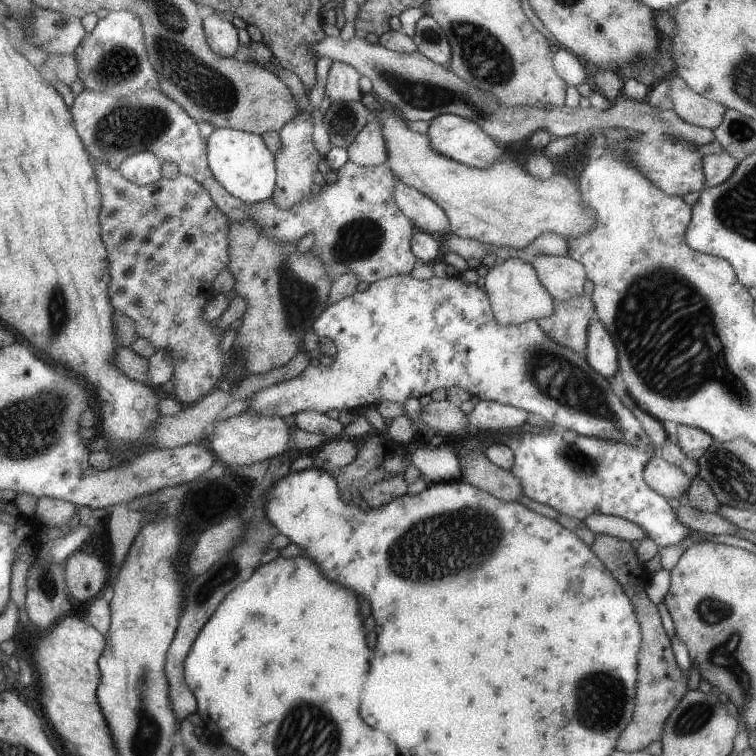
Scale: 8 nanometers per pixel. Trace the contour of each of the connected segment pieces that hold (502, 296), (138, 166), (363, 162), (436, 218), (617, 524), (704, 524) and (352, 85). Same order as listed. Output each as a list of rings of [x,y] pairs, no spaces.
[[[507,258],[502,264],[490,268],[485,280],[485,289],[492,301],[493,313],[497,317],[497,322],[502,323],[502,326],[518,326],[522,322],[532,319],[540,320],[540,318],[548,318],[554,314],[556,300],[538,278],[534,266],[526,261]]]
[[[152,151],[137,152],[126,158],[119,166],[120,174],[125,175],[130,182],[140,186],[148,186],[164,176],[162,171],[163,160]]]
[[[370,117],[362,132],[347,147],[349,160],[361,167],[374,167],[387,161],[387,148],[382,136],[382,124]]]
[[[398,180],[397,200],[401,210],[408,215],[417,230],[439,237],[449,232],[449,217],[445,209],[421,190],[410,188]]]
[[[590,514],[583,521],[595,535],[610,534],[626,541],[648,538],[646,530],[642,530],[638,524],[626,518],[614,515]]]
[[[682,502],[679,509],[676,509],[676,513],[684,526],[689,526],[690,530],[699,531],[700,533],[730,534],[732,536],[740,532],[738,526],[734,526],[732,522],[722,518],[722,515],[700,511],[684,502]]]
[[[333,61],[328,71],[325,96],[332,104],[338,102],[360,101],[363,93],[360,91],[358,80],[361,74],[350,64]]]

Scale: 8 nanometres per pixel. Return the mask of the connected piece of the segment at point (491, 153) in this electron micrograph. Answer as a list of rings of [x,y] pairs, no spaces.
[[[442,114],[432,119],[427,134],[434,150],[444,154],[446,158],[452,158],[456,162],[472,166],[472,168],[486,168],[496,162],[496,158],[502,156],[504,147],[494,140],[493,135],[486,134],[481,125],[473,119],[464,118],[456,114]]]

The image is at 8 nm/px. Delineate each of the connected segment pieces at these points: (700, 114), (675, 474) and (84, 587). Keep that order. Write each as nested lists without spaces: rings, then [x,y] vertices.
[[[676,74],[667,78],[670,79],[668,96],[672,100],[673,110],[684,122],[712,131],[722,124],[728,108],[698,94]]]
[[[660,452],[649,460],[644,472],[645,482],[665,499],[680,498],[687,494],[691,480],[686,472],[664,460]]]
[[[77,549],[64,563],[70,594],[80,602],[97,598],[104,591],[108,570],[98,557]]]

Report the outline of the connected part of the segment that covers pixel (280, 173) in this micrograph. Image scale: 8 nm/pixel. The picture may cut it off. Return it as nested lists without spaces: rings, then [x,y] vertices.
[[[310,111],[298,113],[298,116],[290,121],[284,129],[278,132],[282,140],[282,148],[276,152],[277,160],[277,184],[274,189],[272,202],[277,203],[282,210],[292,208],[294,204],[302,202],[306,196],[312,194],[314,174],[318,172],[318,165],[323,156],[316,149],[312,140],[313,120]]]

